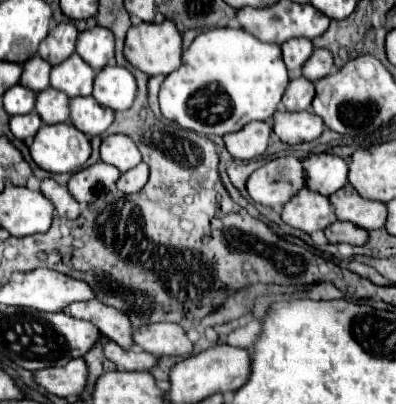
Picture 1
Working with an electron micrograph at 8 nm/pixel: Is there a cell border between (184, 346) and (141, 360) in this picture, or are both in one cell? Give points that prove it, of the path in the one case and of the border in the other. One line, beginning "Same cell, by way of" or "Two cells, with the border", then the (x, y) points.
Two cells, with the border (136, 348), (145, 350), (146, 352), (151, 352), (152, 354), (154, 354), (154, 356), (158, 356), (159, 359)

